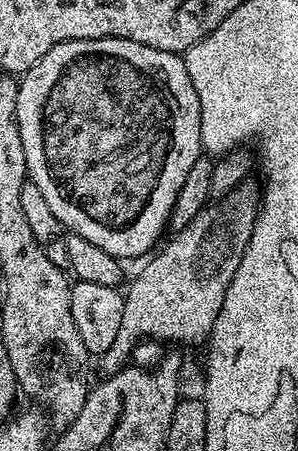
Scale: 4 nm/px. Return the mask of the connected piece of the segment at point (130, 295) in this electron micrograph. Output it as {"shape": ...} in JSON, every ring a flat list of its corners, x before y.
{"shape":[[251,181,240,182,223,198,208,204,193,223,178,230,175,238,163,250,160,248,150,258,152,261,132,279,131,286,125,289,117,339,113,339,109,351,101,354,104,374,117,373,124,368,139,341,180,341,191,345,210,338,221,303,225,303,225,291,229,291,229,283,233,283,233,275,249,247,255,217,259,214,261,189]]}

